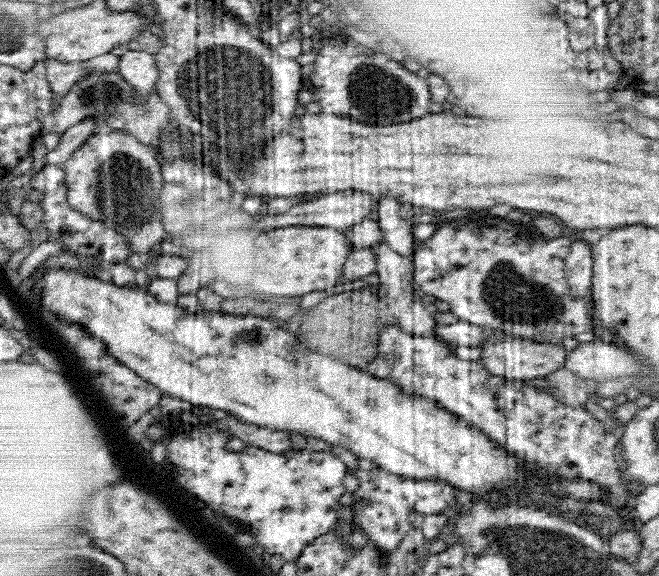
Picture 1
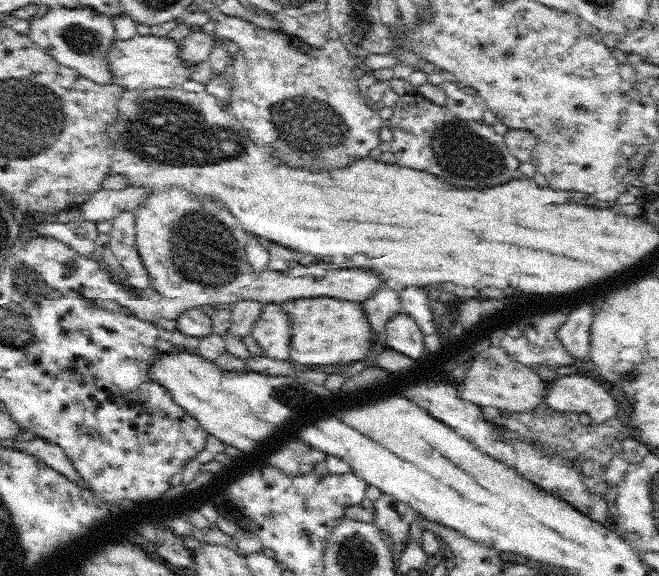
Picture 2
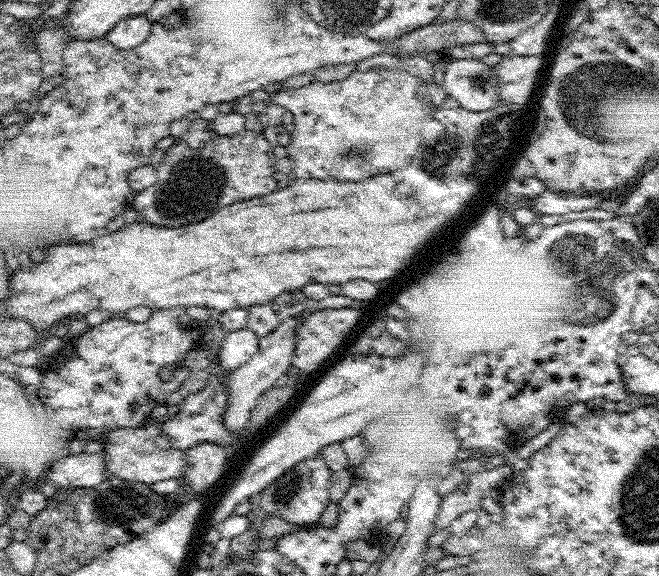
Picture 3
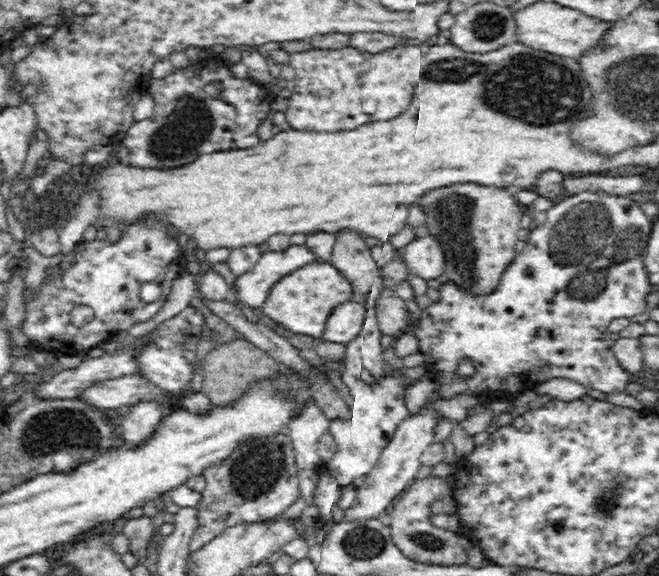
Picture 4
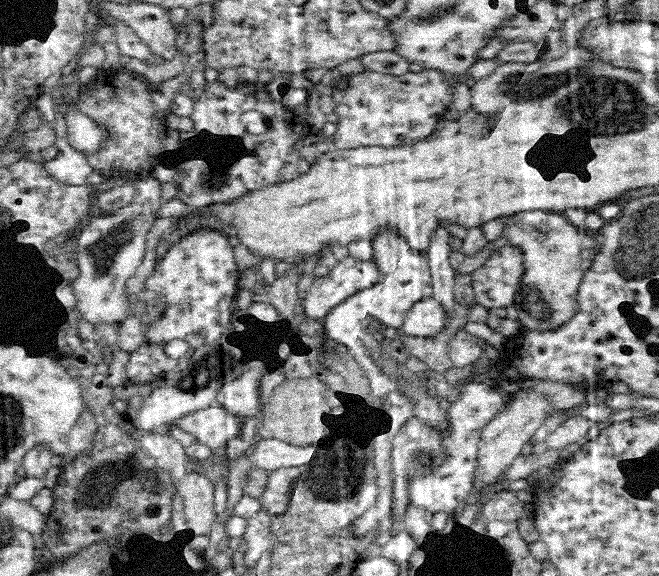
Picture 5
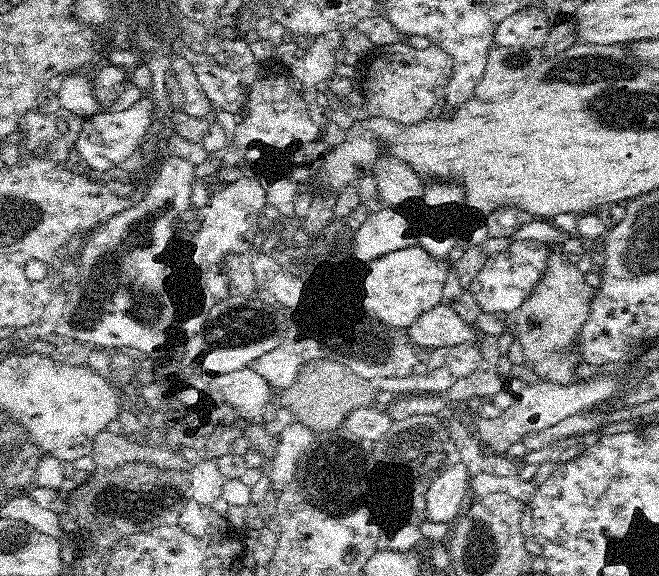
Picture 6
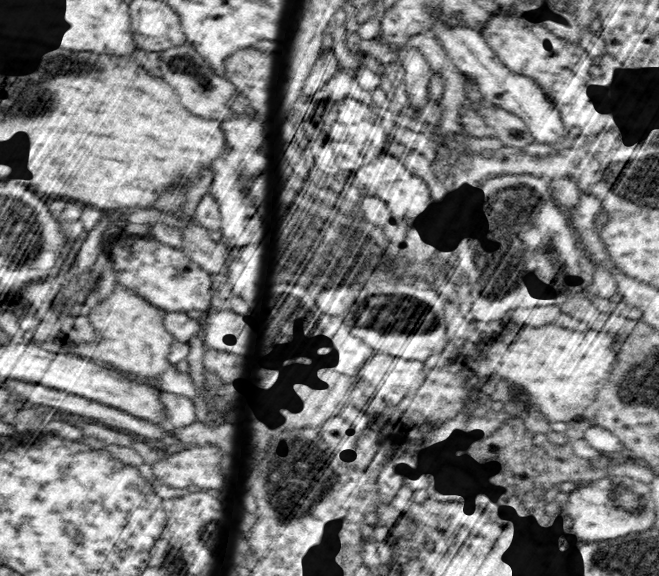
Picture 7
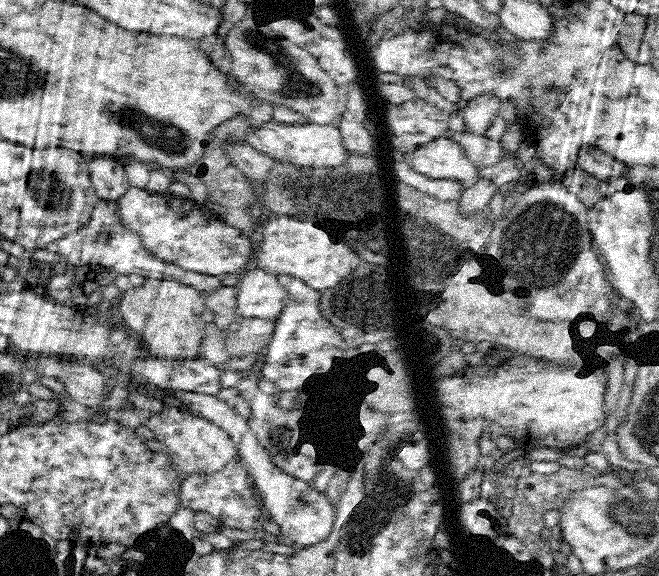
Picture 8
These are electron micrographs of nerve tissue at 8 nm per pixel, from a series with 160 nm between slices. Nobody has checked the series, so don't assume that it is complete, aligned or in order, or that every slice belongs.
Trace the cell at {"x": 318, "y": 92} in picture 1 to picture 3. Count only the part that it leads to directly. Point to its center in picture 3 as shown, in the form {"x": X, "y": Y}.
{"x": 191, "y": 184}

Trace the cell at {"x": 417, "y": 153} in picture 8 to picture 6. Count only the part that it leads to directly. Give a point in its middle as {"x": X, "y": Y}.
{"x": 226, "y": 221}

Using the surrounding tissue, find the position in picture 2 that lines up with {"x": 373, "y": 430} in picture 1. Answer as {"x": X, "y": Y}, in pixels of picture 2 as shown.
{"x": 385, "y": 446}

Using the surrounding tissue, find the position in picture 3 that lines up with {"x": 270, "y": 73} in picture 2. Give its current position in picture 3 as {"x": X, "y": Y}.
{"x": 379, "y": 99}

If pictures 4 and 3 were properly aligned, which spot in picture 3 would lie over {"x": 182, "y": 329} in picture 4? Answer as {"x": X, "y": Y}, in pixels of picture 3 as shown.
{"x": 231, "y": 391}

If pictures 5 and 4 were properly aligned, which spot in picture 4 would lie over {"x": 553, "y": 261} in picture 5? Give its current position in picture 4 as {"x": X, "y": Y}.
{"x": 494, "y": 244}

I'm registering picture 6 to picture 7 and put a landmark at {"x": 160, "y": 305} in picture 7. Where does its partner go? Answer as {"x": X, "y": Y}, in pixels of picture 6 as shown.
{"x": 537, "y": 307}

